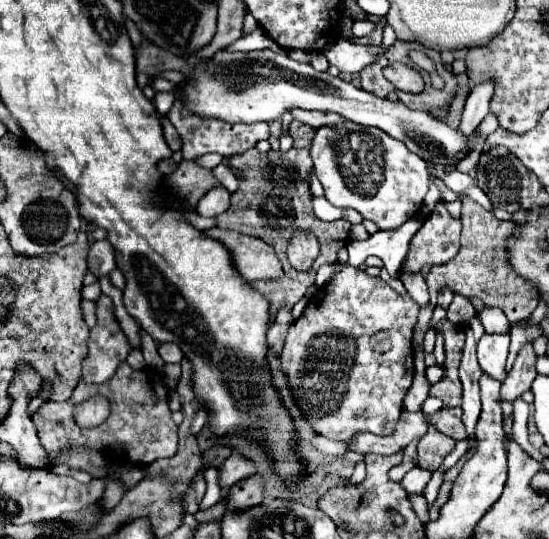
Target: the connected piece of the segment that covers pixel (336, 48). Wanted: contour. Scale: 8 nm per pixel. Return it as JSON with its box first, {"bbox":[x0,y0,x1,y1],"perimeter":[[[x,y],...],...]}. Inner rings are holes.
{"bbox":[324,25,396,73],"perimeter":[[[386,25],[382,45],[378,45],[378,47],[376,45],[360,45],[360,43],[356,45],[348,39],[338,39],[324,49],[324,55],[330,61],[330,65],[340,69],[340,73],[360,73],[366,65],[376,63],[394,41],[396,41],[396,33],[390,25]]]}

